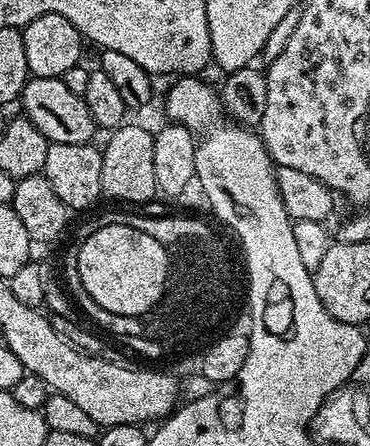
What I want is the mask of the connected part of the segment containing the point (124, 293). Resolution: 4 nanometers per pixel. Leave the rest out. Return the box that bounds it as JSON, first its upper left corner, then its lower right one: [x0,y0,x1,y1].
[77,224,163,314]

